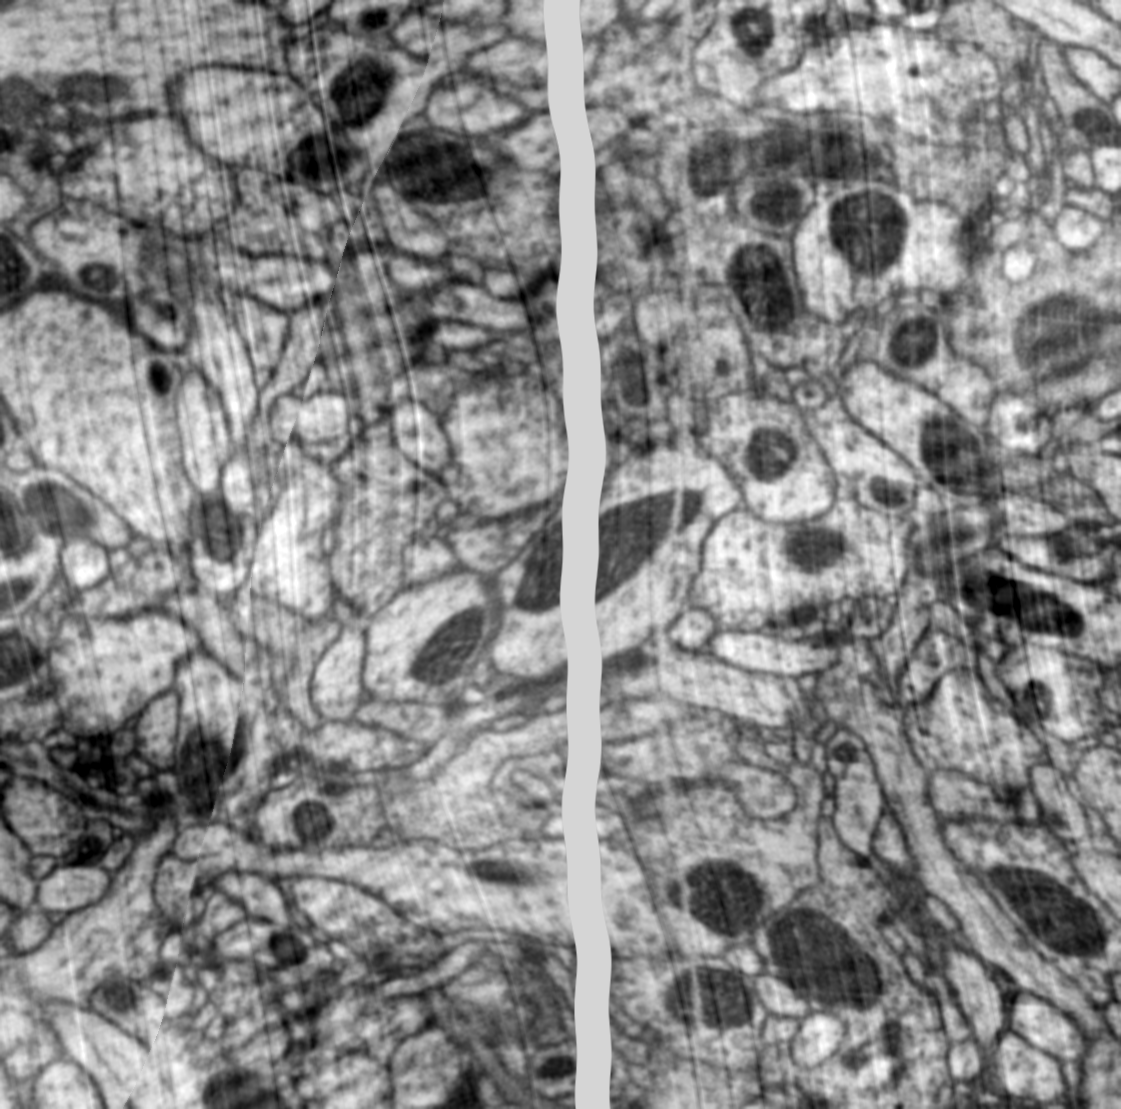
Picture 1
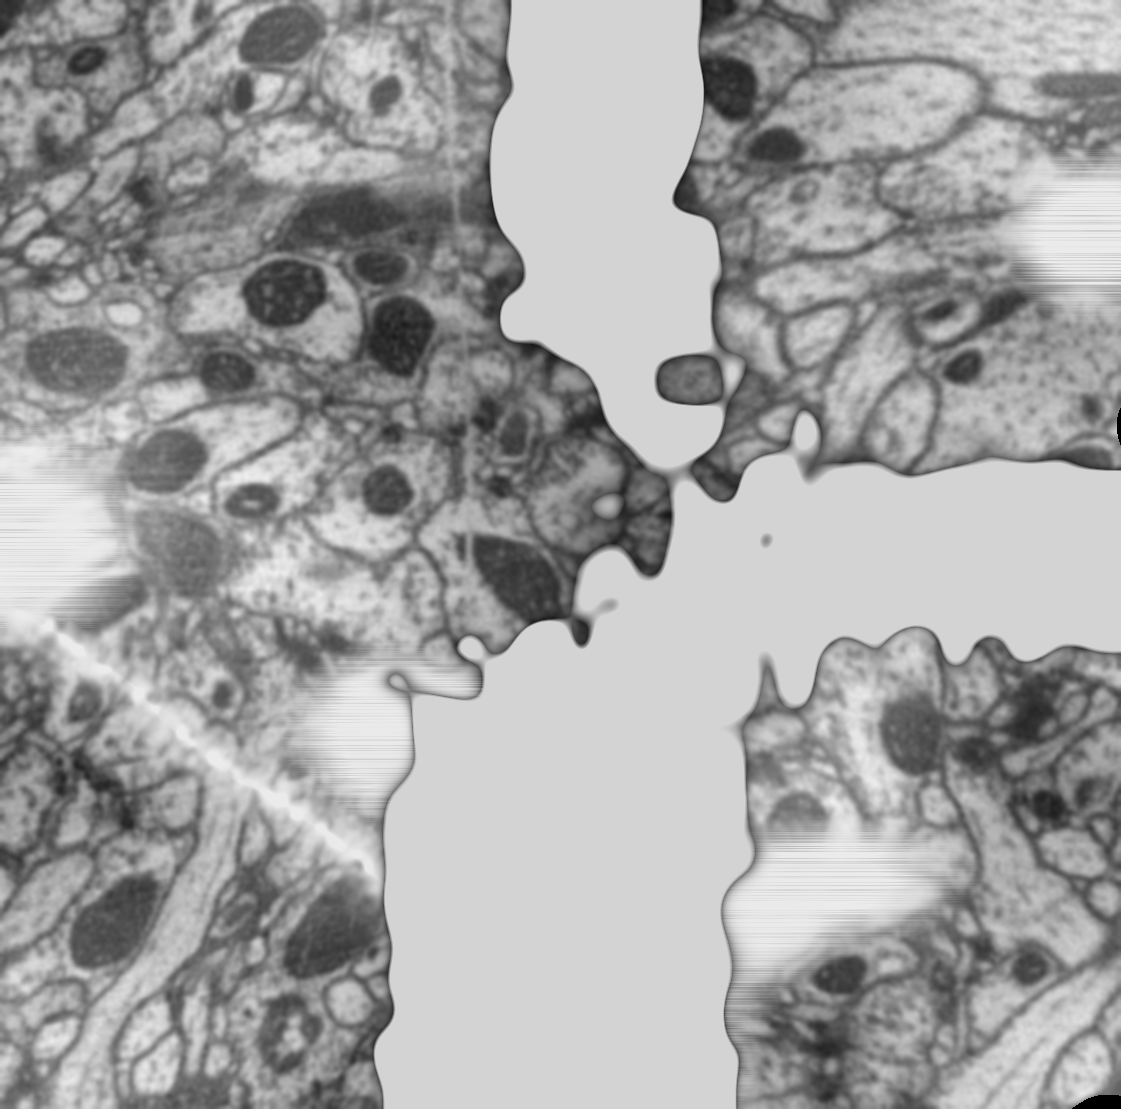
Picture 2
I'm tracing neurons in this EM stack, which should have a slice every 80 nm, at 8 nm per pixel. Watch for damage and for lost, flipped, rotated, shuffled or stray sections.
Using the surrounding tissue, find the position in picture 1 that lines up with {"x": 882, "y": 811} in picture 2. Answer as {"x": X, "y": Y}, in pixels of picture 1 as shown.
{"x": 245, "y": 813}

